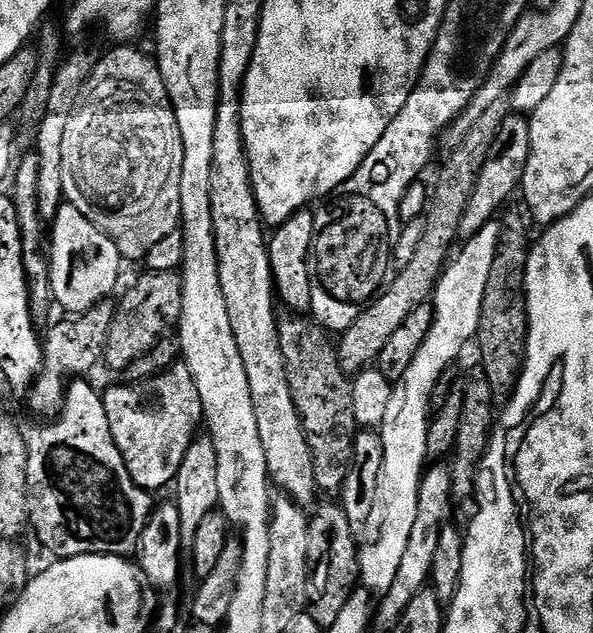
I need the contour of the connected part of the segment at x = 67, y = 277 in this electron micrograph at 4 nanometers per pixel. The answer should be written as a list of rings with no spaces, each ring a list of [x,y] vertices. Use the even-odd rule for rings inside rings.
[[[61,204],[50,222],[51,297],[69,315],[87,313],[100,301],[107,299],[120,278],[122,259],[118,248],[84,215],[76,204]]]

